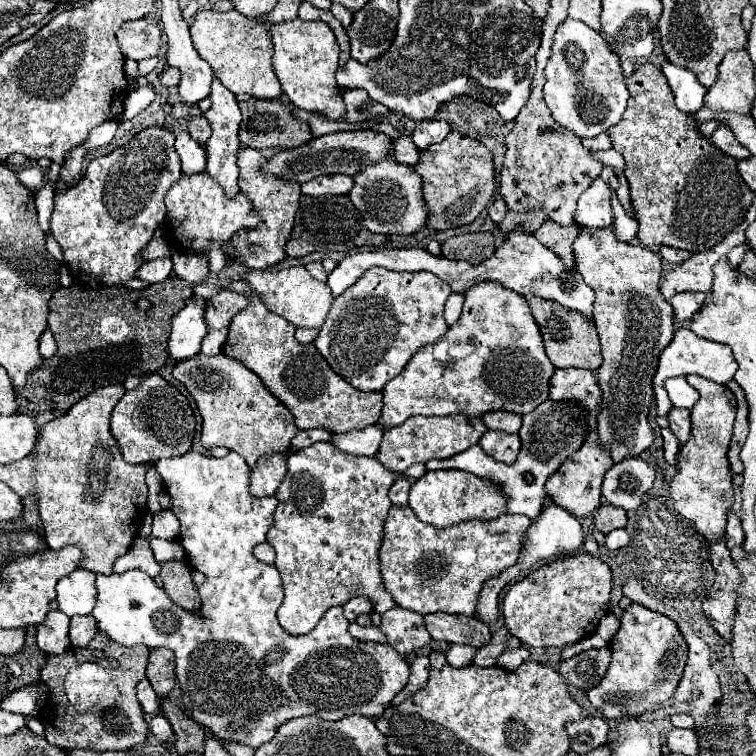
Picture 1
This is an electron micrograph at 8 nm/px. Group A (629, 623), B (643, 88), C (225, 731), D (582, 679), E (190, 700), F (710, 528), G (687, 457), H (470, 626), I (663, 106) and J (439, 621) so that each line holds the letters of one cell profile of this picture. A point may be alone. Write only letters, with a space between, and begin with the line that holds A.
A
B I
C E
D
F G
H J

